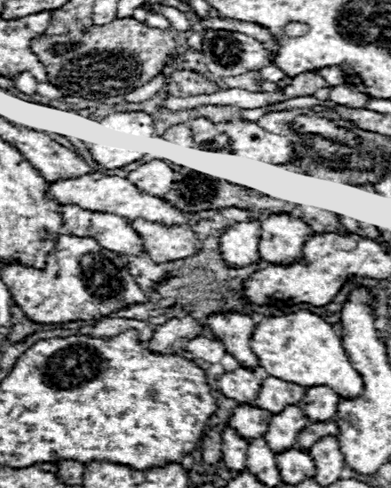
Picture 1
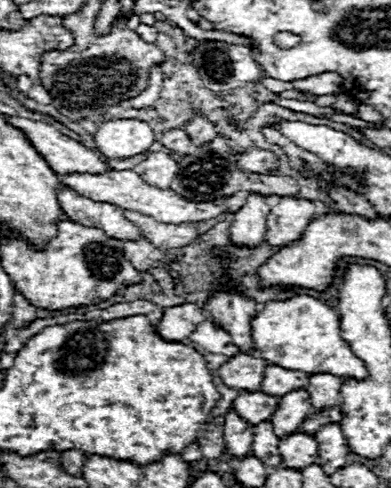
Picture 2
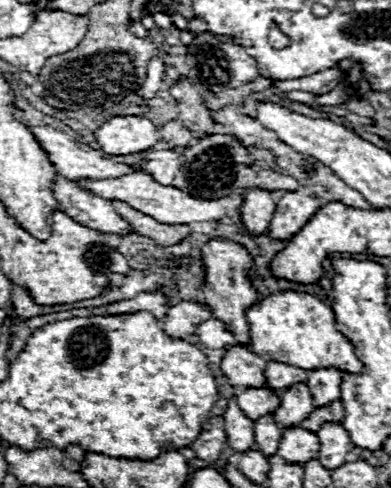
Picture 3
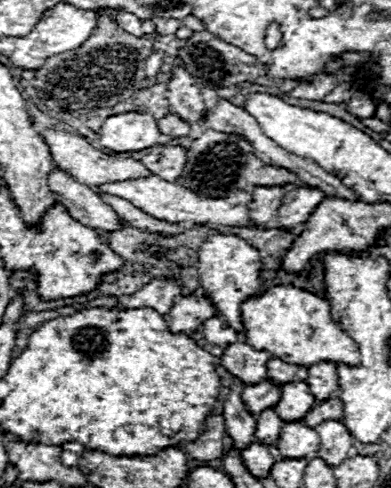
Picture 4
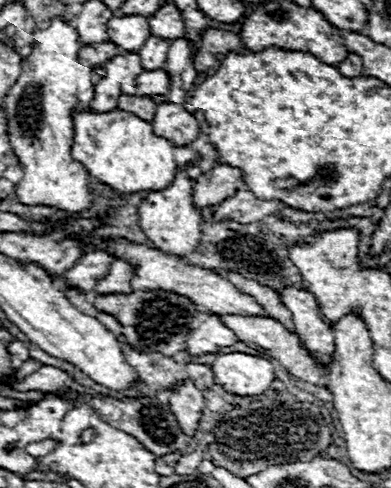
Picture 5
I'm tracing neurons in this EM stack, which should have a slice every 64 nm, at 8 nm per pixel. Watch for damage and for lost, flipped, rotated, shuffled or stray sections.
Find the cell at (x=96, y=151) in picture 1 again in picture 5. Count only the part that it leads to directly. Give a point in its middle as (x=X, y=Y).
(x=238, y=373)

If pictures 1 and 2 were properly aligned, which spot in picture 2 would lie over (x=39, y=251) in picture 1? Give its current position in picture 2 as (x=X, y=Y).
(x=43, y=239)

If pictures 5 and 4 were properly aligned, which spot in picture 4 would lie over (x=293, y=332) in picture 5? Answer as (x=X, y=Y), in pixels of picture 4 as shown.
(x=90, y=179)

